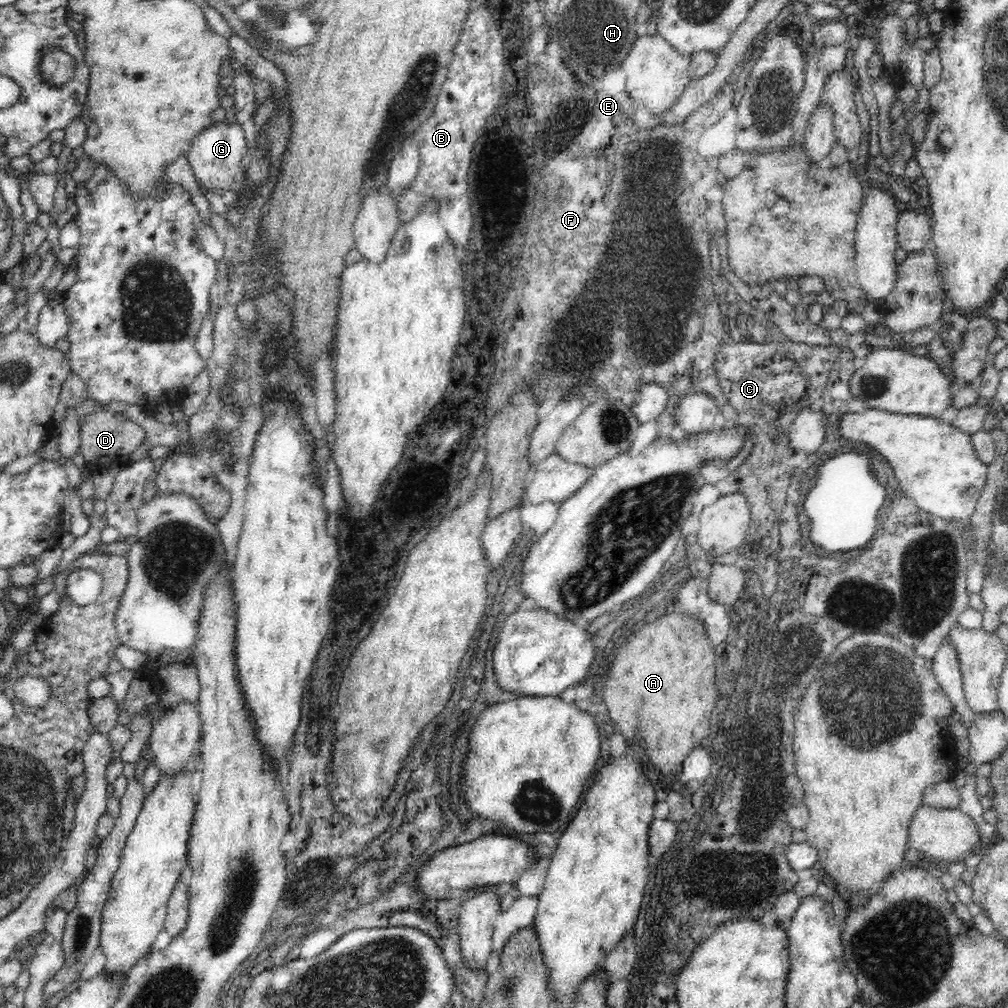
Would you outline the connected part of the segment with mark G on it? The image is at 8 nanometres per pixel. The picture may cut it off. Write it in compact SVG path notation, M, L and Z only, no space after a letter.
M218 121L216 126L204 127L191 139L190 150L187 151L186 156L202 195L208 190L222 195L227 190L227 186L233 184L236 174L241 170L242 156L246 154L245 134L245 126Z

